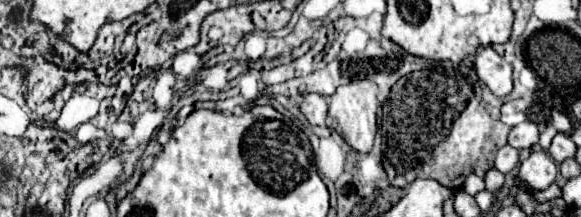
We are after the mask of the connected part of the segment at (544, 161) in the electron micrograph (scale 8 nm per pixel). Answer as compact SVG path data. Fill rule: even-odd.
M533 150L519 166L519 178L529 182L535 190L545 190L555 182L558 168L545 150Z

